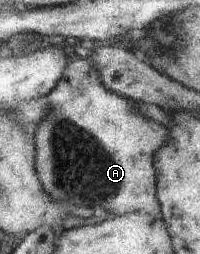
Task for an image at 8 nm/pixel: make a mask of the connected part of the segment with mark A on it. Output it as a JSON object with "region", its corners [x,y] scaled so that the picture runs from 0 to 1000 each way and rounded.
{"region":[[[385,232],[355,240],[335,264],[335,283],[320,291],[310,315],[290,331],[290,343],[240,378],[245,406],[255,409],[255,433],[240,453],[195,484],[185,500],[180,547],[190,598],[185,665],[195,669],[195,693],[210,701],[220,736],[250,768],[270,772],[270,783],[290,791],[370,791],[390,807],[430,807],[430,783],[450,783],[450,807],[505,807],[510,819],[530,823],[585,850],[620,850],[645,843],[705,839],[750,843],[765,854],[800,850],[805,807],[780,776],[785,713],[775,677],[775,602],[820,571],[850,555],[850,531],[840,516],[850,504],[815,496],[800,480],[770,476],[760,465],[740,465],[715,433],[700,429],[695,406],[640,378],[615,378],[590,362],[560,358],[520,323],[505,303],[505,272],[475,256],[455,232]]]}

